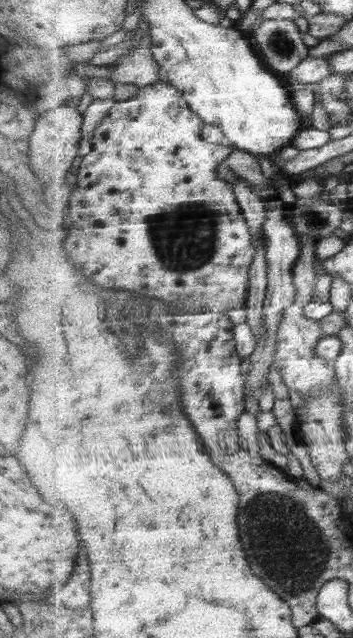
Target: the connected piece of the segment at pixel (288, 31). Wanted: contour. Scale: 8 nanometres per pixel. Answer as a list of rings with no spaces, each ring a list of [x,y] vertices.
[[[271,19],[253,32],[256,51],[265,66],[284,77],[309,56],[299,26],[291,19]]]

